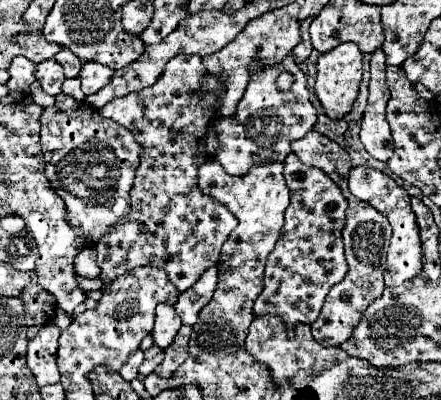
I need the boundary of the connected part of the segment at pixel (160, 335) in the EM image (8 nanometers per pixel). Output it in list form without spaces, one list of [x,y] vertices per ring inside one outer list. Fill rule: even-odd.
[[[158,304],[156,322],[154,322],[154,330],[152,330],[152,338],[154,338],[156,346],[160,346],[160,348],[170,346],[180,326],[182,326],[180,316],[176,314],[172,304]]]

